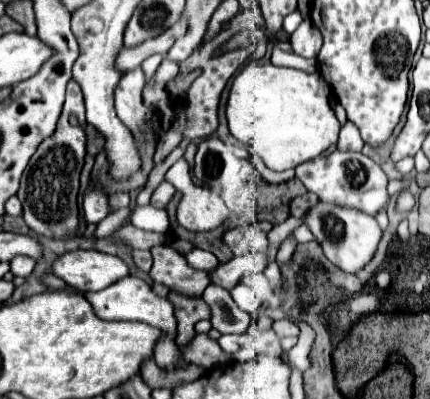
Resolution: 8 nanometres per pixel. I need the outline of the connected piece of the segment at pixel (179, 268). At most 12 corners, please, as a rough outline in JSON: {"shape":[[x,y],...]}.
{"shape":[[156,245],[150,277],[168,289],[198,297],[208,273],[190,267],[184,255]]}

